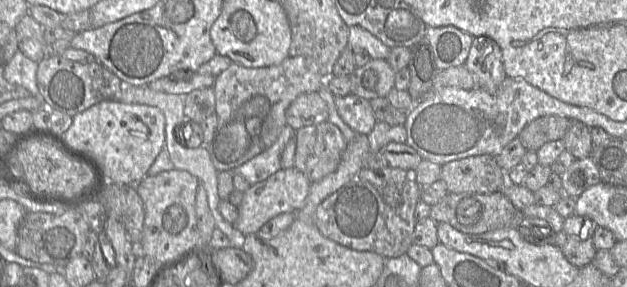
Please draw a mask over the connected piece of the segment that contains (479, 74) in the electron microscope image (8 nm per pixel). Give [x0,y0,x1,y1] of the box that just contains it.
[465,37,507,94]

